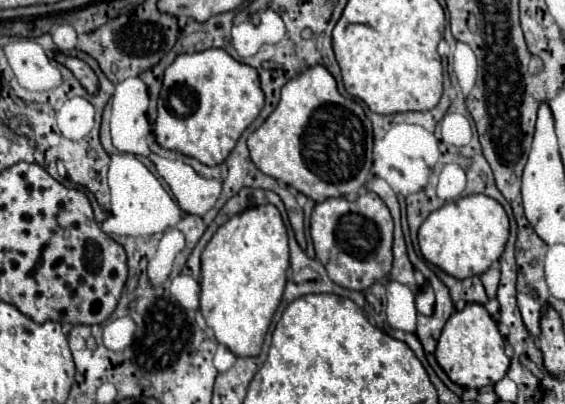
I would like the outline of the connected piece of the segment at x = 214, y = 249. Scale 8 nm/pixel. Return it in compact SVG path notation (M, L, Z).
M272 204L248 208L232 216L226 224L218 228L212 240L202 252L202 278L200 278L200 314L206 320L206 326L214 332L216 340L224 344L232 354L252 358L260 354L264 336L270 328L272 316L280 304L286 270L288 270L288 236L280 212Z

